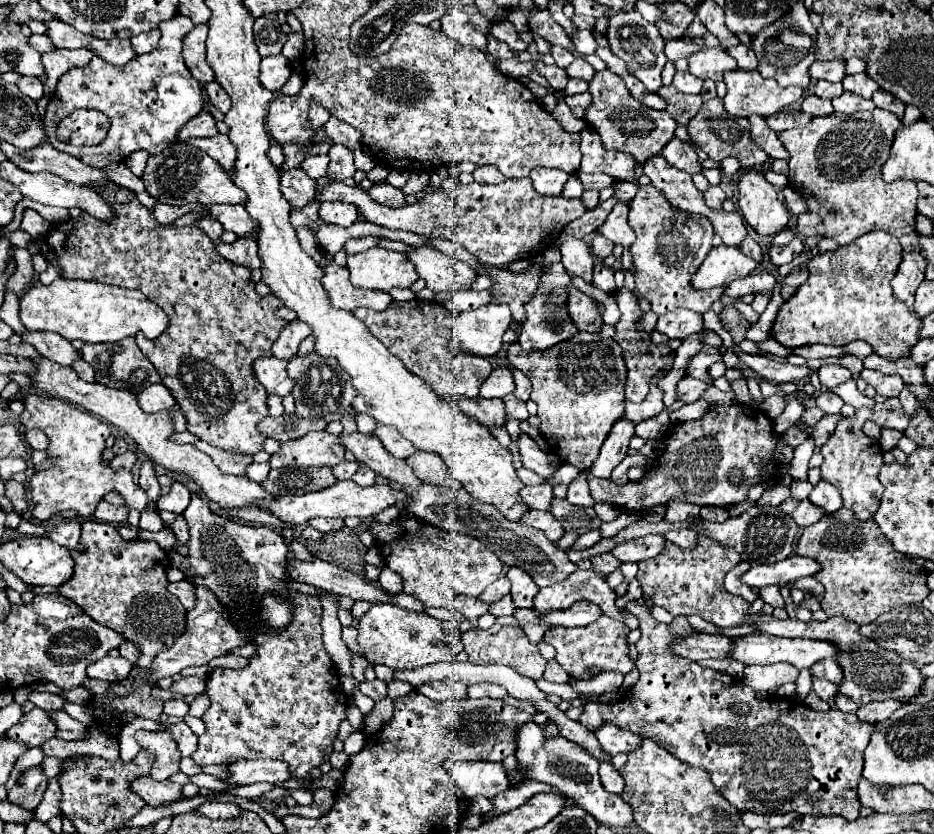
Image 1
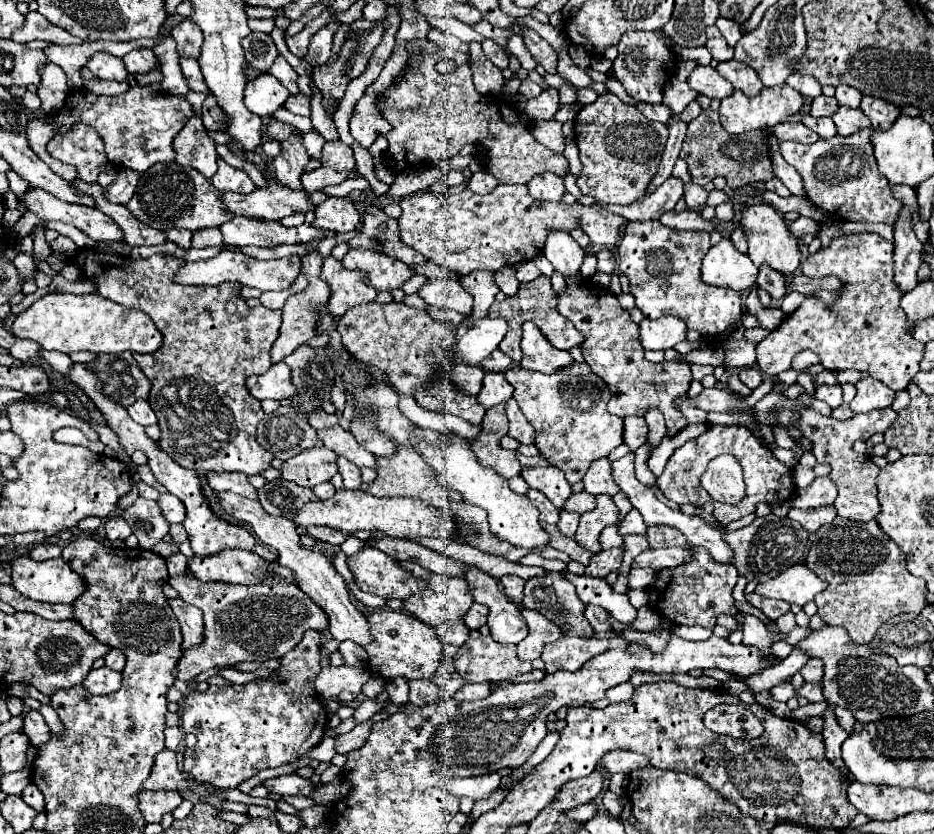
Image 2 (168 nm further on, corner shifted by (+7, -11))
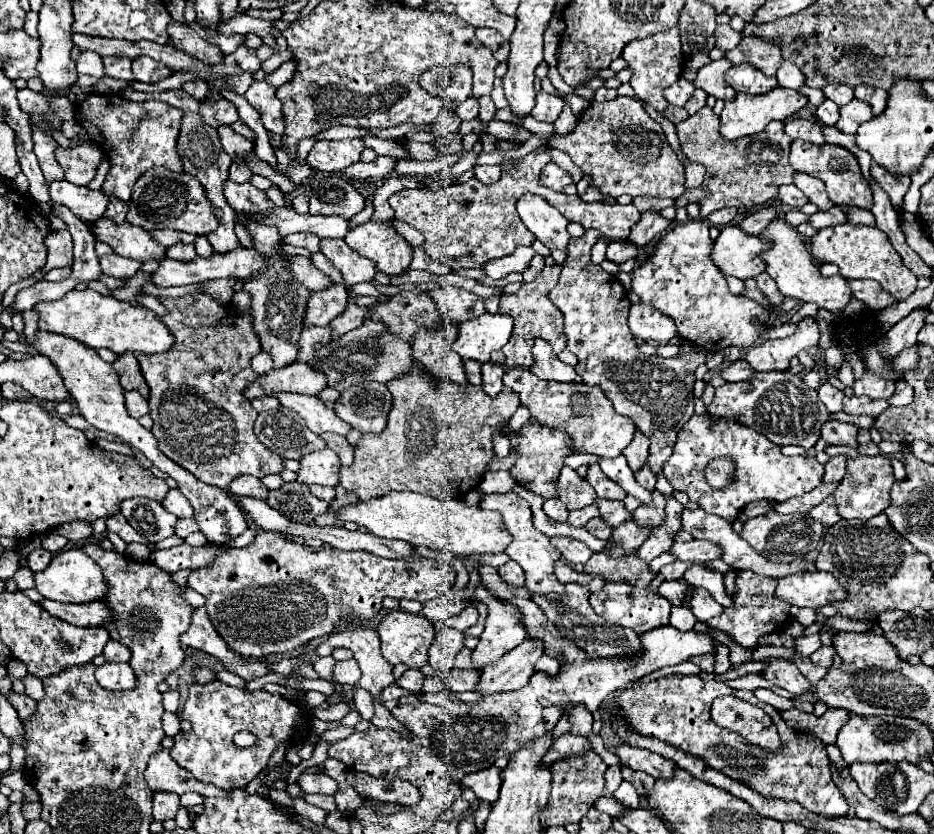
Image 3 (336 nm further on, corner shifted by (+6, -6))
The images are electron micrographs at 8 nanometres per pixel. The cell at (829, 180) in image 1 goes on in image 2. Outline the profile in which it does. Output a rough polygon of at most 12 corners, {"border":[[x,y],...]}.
{"border":[[779,145],[807,199],[841,221],[895,223],[901,201],[863,149]]}

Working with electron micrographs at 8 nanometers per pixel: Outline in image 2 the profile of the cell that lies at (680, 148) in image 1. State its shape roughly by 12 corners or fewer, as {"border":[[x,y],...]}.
{"border":[[671,175],[655,193],[607,209],[629,219],[659,219],[675,207],[685,183]]}

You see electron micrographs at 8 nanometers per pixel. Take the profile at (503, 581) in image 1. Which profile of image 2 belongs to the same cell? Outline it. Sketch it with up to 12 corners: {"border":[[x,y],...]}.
{"border":[[475,605],[463,617],[465,625],[479,629],[487,623],[485,605]]}

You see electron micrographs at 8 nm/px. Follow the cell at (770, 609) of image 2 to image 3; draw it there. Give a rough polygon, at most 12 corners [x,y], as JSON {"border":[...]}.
{"border":[[738,572],[734,608],[708,618],[750,650],[790,620],[777,581]]}

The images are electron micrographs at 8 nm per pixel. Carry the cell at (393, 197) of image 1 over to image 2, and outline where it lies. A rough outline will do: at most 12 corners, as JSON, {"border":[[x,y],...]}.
{"border":[[377,205],[363,207],[363,225],[347,241],[407,265],[425,261],[399,239],[397,219]]}

